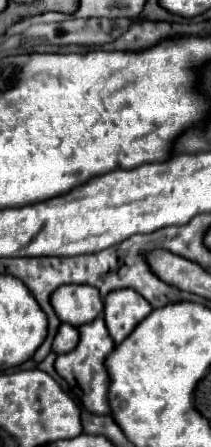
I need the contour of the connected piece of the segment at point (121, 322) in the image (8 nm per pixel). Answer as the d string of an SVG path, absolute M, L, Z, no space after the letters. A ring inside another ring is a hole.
M114 290L106 296L106 306L104 306L104 320L106 328L118 346L142 318L146 318L152 312L150 302L142 298L136 290Z

